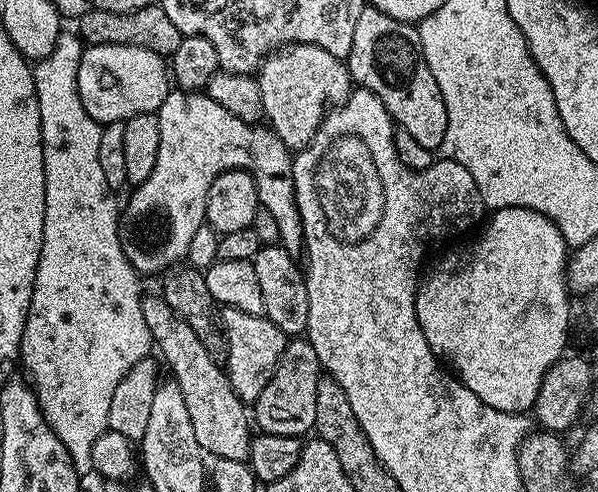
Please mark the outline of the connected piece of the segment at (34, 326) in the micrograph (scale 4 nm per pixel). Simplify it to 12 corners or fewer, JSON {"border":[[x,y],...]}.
{"border":[[84,44],[33,64],[44,241],[20,363],[80,473],[152,351]]}

